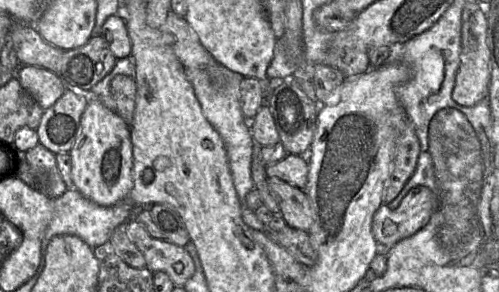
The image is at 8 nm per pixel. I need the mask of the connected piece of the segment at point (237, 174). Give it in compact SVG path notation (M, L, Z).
M211 59L205 69L186 70L186 75L193 86L195 96L199 101L203 115L219 133L224 142L229 168L240 202L244 223L254 230L266 232L267 225L264 225L259 221L254 211L249 209L246 203L246 195L254 188L251 177L251 160L254 139L250 123L248 122L249 120L243 116L241 111L240 84L244 79L244 76L228 69L214 59Z

